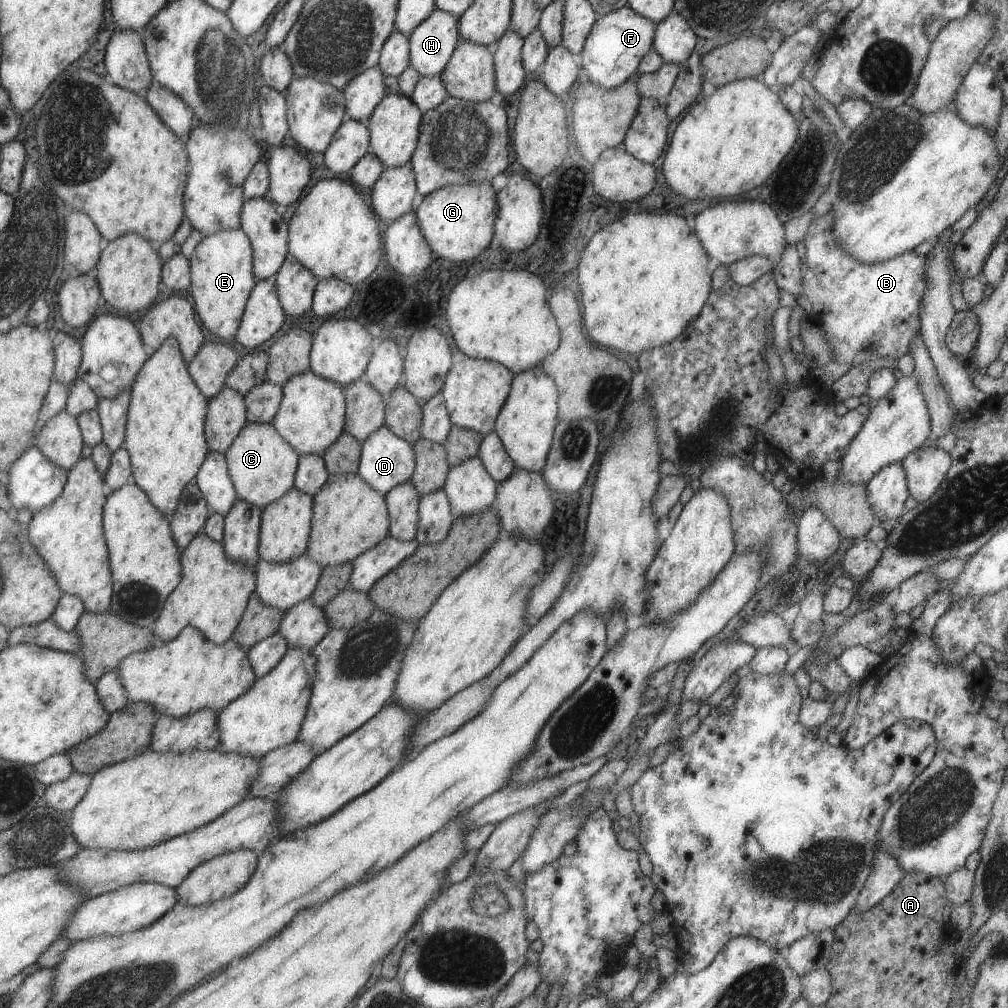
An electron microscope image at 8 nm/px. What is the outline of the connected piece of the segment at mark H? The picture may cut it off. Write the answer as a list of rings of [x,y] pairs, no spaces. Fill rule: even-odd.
[[[436,8],[408,37],[410,64],[421,76],[440,75],[462,39],[459,19]]]

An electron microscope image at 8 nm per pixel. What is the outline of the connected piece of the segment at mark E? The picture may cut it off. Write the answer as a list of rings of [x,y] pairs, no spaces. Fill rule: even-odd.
[[[241,228],[209,234],[196,245],[189,261],[191,262],[190,292],[194,298],[195,311],[210,332],[227,342],[233,341],[248,297],[258,281],[253,271],[253,250],[248,235]]]

